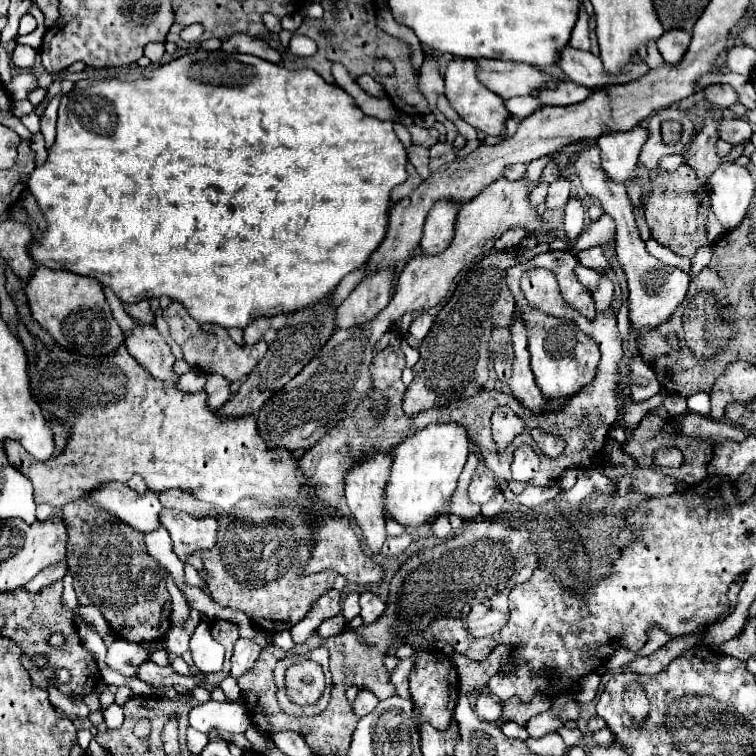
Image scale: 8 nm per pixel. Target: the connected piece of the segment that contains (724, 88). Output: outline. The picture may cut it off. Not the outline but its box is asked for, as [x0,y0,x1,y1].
[705,84,739,108]

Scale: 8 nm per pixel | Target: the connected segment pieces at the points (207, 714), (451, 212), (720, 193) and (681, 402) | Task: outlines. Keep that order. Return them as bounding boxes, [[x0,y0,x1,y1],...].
[[189,700,251,732],[421,202,459,254],[707,160,755,230],[663,394,687,418]]

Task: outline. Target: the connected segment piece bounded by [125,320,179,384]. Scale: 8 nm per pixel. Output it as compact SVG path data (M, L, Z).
M135 320L133 332L125 334L125 346L129 354L157 380L177 384L179 374L173 372L175 356L171 354L169 344L151 324L141 324Z

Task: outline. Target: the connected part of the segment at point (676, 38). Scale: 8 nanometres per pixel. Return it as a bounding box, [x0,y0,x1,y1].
[657,30,691,64]

